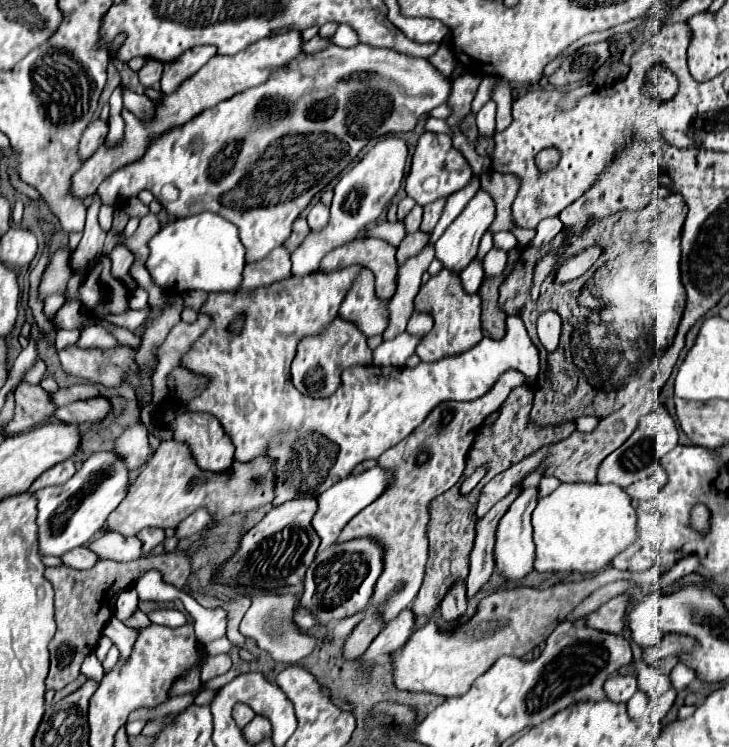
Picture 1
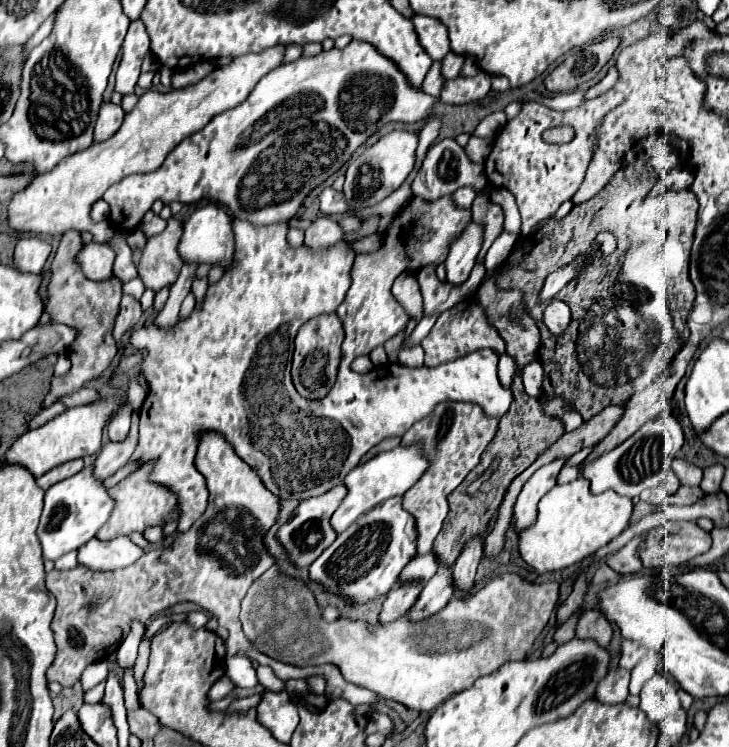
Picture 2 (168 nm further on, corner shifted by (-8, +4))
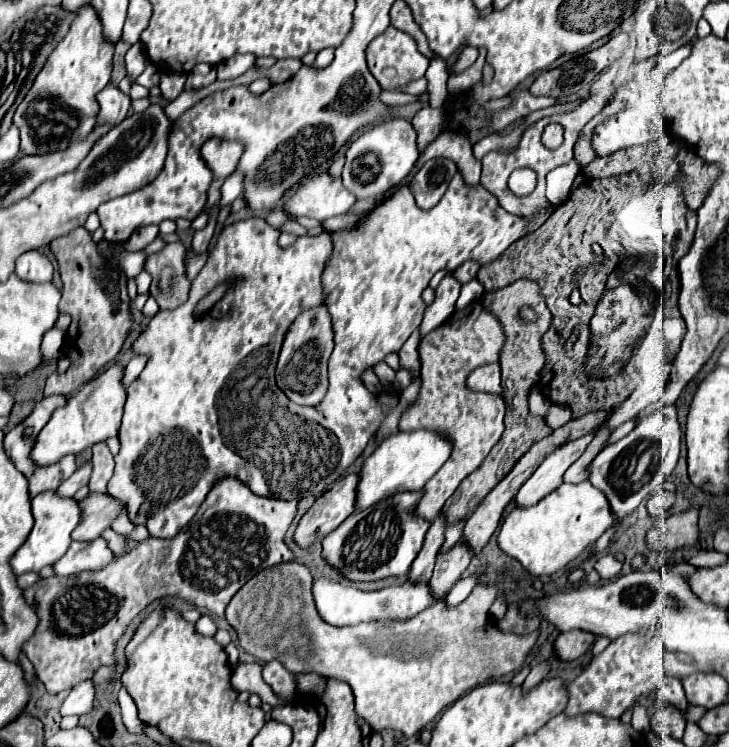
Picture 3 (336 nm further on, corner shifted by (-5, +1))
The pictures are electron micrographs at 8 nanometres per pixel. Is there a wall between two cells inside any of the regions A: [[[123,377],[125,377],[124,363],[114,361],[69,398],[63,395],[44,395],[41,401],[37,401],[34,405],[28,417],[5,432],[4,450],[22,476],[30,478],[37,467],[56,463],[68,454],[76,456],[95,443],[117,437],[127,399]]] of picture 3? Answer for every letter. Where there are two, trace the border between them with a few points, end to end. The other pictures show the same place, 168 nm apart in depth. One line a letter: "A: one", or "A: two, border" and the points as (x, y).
A: two, border (67, 398), (64, 404), (51, 413), (35, 438), (30, 458), (37, 466)

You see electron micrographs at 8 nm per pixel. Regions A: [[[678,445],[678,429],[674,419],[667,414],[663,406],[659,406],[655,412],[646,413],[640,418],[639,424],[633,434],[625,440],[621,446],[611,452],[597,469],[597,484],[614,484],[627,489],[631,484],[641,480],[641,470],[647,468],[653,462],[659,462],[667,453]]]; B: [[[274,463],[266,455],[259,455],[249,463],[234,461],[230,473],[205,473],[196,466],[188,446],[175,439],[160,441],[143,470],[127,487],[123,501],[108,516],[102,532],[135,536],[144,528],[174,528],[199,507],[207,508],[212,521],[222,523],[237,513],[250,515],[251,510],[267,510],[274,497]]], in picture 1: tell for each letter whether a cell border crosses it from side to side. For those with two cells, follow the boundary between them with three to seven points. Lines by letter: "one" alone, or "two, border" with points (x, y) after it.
A: one
B: one

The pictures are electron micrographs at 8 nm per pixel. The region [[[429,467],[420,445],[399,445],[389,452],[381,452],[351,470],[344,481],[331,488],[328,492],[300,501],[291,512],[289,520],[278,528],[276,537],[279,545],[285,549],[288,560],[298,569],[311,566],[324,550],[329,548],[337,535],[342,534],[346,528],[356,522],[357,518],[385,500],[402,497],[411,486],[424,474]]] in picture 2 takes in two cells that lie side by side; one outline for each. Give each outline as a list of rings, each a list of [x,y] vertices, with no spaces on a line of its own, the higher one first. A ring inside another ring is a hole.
[[[418,443],[411,446],[399,445],[389,452],[381,452],[375,458],[357,465],[344,478],[343,483],[347,487],[347,495],[340,502],[335,513],[331,515],[330,523],[333,531],[337,535],[342,534],[350,524],[356,522],[357,518],[368,510],[394,496],[402,497],[411,486],[416,484],[427,467],[429,467],[428,461]]]
[[[342,482],[324,494],[300,501],[295,510],[291,512],[289,520],[286,520],[283,526],[278,528],[276,533],[277,541],[285,549],[288,560],[292,565],[295,565],[298,569],[308,568],[323,554],[325,549],[331,546],[337,538],[337,534],[333,531],[330,518],[346,495],[347,487]]]

